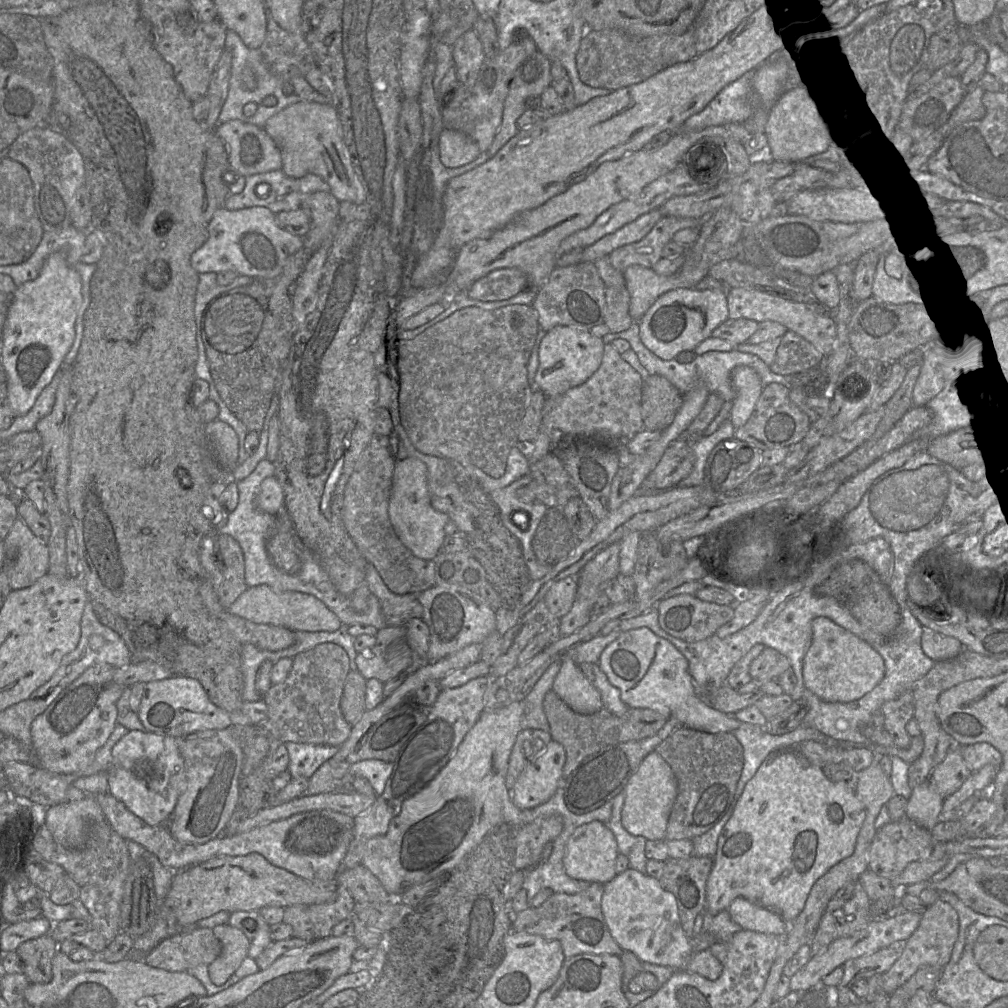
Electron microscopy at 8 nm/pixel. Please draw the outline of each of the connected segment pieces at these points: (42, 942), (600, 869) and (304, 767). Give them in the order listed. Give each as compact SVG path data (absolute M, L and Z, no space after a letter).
M50 934L27 940L19 945L16 950L23 961L23 973L30 983L51 981L52 959L58 948L59 944Z
M592 821L576 828L570 836L566 844L563 865L567 875L573 879L607 884L617 875L618 854L617 841L609 826L600 821Z
M283 743L289 754L288 770L293 778L310 779L318 768L339 750L337 746L304 743Z

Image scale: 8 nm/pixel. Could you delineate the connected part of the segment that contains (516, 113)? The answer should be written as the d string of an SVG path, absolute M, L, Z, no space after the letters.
M539 50L530 55L518 66L510 82L509 93L504 106L502 124L496 133L492 145L487 151L490 158L495 156L521 128L525 127L523 126L523 117L527 109L534 102L534 99L537 99L552 83L551 69L552 60Z

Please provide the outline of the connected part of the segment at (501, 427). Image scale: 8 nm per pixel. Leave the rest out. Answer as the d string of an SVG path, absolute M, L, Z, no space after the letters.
M514 304L497 310L483 310L476 306L460 309L411 340L395 343L395 362L400 368L400 376L396 378L401 384L399 395L399 411L401 422L414 446L425 454L445 458L450 462L458 462L464 468L479 468L493 478L501 477L506 470L506 462L510 450L518 442L518 430L530 403L533 393L528 378L528 363L539 331L539 315L531 305Z

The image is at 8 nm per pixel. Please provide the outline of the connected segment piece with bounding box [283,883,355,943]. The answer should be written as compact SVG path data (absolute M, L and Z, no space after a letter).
M335 883L335 894L327 902L284 908L283 922L292 927L292 937L308 943L331 935L332 928L353 915L355 901L348 889Z

